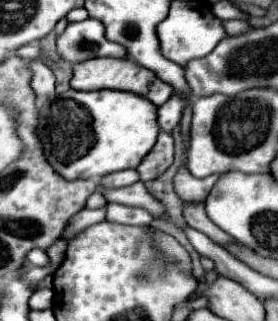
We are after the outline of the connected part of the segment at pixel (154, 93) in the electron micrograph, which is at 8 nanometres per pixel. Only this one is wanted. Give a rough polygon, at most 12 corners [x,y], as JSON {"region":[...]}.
{"region":[[130,59],[74,65],[76,91],[116,89],[160,107],[172,87]]}

